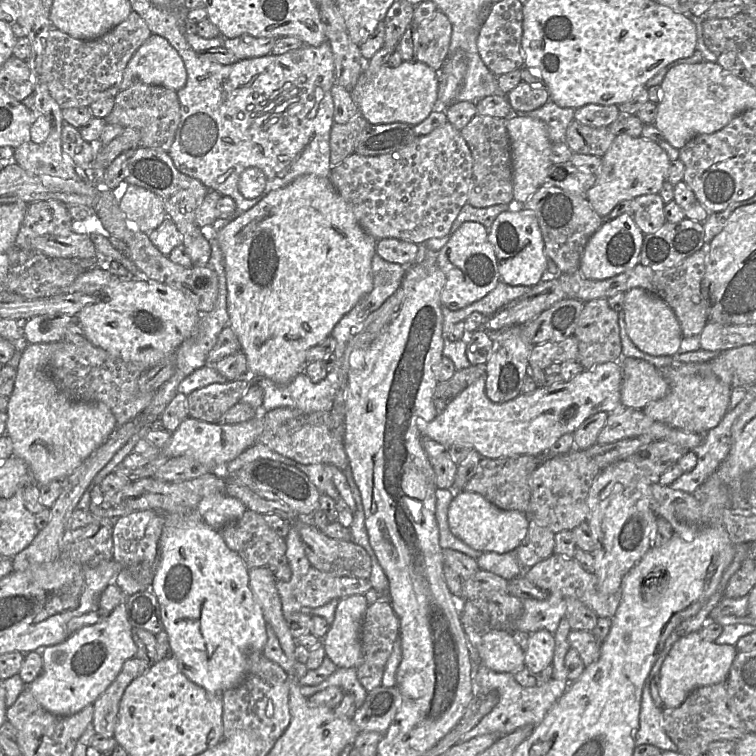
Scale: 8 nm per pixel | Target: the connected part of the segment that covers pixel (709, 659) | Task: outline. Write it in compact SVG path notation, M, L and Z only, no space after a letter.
M698 632L689 633L677 640L660 669L659 694L664 707L676 708L695 689L725 682L737 652L735 646L703 640Z

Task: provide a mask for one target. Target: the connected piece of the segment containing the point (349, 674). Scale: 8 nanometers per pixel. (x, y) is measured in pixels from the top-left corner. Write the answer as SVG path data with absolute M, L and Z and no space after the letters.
M337 668L326 680L314 686L301 686L301 693L305 698L320 692L328 687L340 687L345 694L351 694L357 708L365 701L367 692L357 678L355 668Z

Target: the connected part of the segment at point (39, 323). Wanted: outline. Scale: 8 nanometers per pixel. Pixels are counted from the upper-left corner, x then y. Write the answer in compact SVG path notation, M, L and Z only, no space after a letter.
M45 314L21 321L28 343L53 343L62 341L69 323L77 321L76 315Z

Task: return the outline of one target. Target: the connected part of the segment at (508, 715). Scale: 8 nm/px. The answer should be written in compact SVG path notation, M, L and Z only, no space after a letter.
M563 617L554 633L555 648L552 660L552 674L550 679L541 686L522 687L514 679L513 673L499 673L490 670L478 661L476 662L476 676L474 687L487 695L491 691L498 694L498 702L495 707L481 721L465 733L459 742L468 741L476 736L494 734L498 738L508 735L518 728L531 725L537 726L542 722L549 709L557 702L569 686L565 668L565 656L570 646L568 635L571 627L566 617Z

